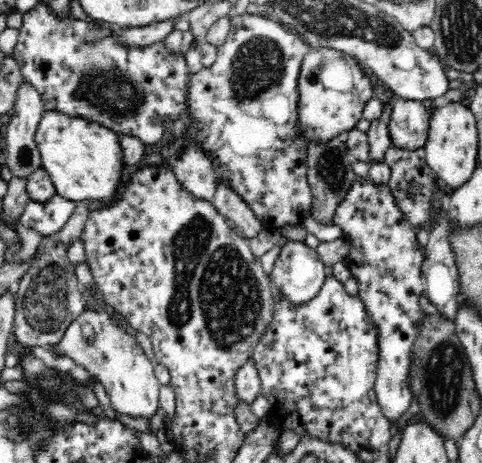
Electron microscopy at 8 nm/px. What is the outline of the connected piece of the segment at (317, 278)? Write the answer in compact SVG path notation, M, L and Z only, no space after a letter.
M287 240L274 262L270 278L278 287L282 299L292 305L301 306L319 295L321 287L325 285L328 268L325 262L321 261L316 249L307 246L305 242Z

